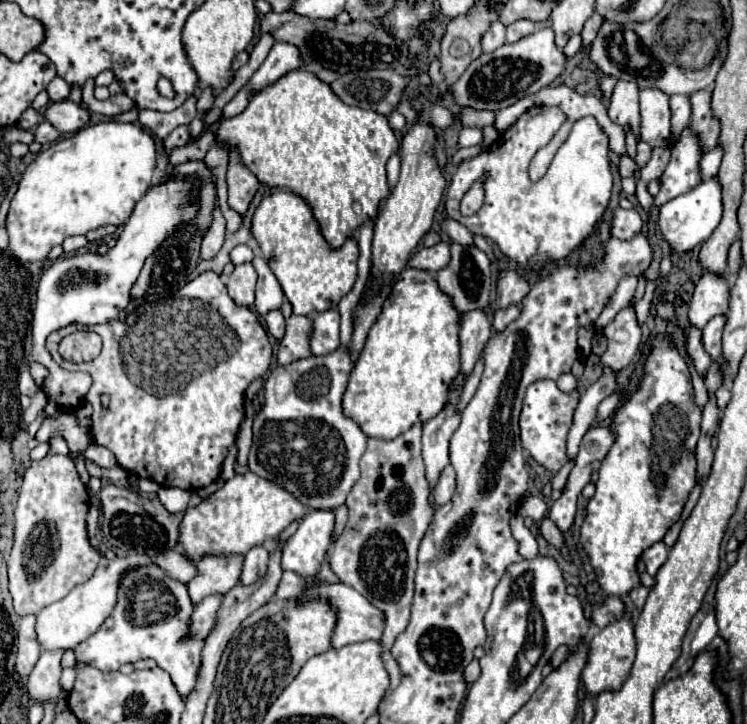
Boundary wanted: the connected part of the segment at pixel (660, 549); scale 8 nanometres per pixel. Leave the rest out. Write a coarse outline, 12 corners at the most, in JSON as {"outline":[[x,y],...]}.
{"outline":[[664,541],[650,545],[642,557],[650,575],[668,559]]}

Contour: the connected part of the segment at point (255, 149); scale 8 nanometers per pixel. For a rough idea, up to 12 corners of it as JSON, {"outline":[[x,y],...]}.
{"outline":[[290,71],[216,139],[332,249],[388,197],[388,119]]}

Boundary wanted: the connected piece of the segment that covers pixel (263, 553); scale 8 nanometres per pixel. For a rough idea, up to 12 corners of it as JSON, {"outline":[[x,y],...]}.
{"outline":[[252,547],[240,583],[256,583],[268,569],[268,551]]}

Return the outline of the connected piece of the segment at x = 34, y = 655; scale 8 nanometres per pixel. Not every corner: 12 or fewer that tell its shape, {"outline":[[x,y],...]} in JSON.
{"outline":[[26,615],[18,631],[16,671],[24,679],[40,657],[36,617]]}

